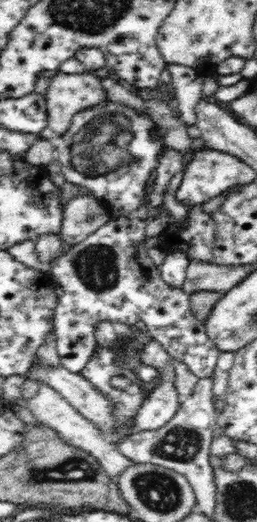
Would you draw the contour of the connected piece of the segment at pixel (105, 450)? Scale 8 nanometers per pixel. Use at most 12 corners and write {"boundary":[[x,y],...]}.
{"boundary":[[39,381],[16,404],[90,453],[112,479],[134,461],[93,422]]}

